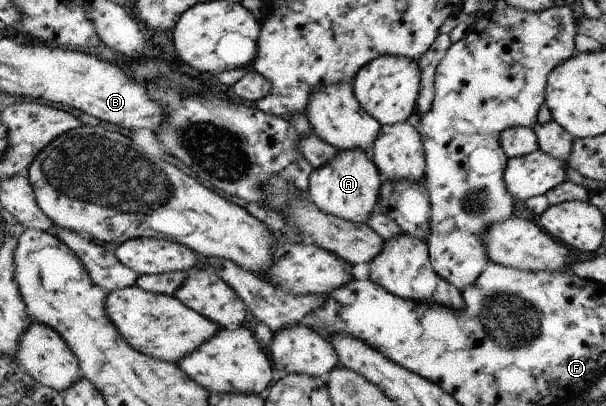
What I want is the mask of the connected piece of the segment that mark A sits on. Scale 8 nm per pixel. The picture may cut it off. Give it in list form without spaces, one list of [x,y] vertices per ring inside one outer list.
[[[337,150],[322,167],[314,168],[306,194],[319,210],[353,222],[367,223],[380,199],[380,174],[374,159],[368,158],[366,150]]]

